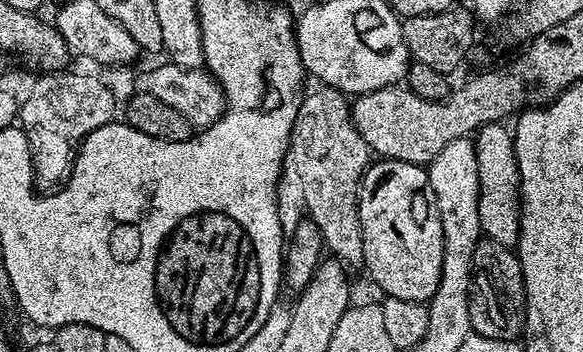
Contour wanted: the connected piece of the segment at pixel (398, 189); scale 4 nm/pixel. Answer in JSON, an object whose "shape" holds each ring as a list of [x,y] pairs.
{"shape":[[[378,158],[370,162],[361,178],[357,212],[363,233],[364,270],[369,270],[370,277],[386,291],[384,294],[388,298],[428,304],[439,285],[443,269],[443,225],[439,221],[439,209],[435,205],[428,170],[422,164],[398,159]]]}

